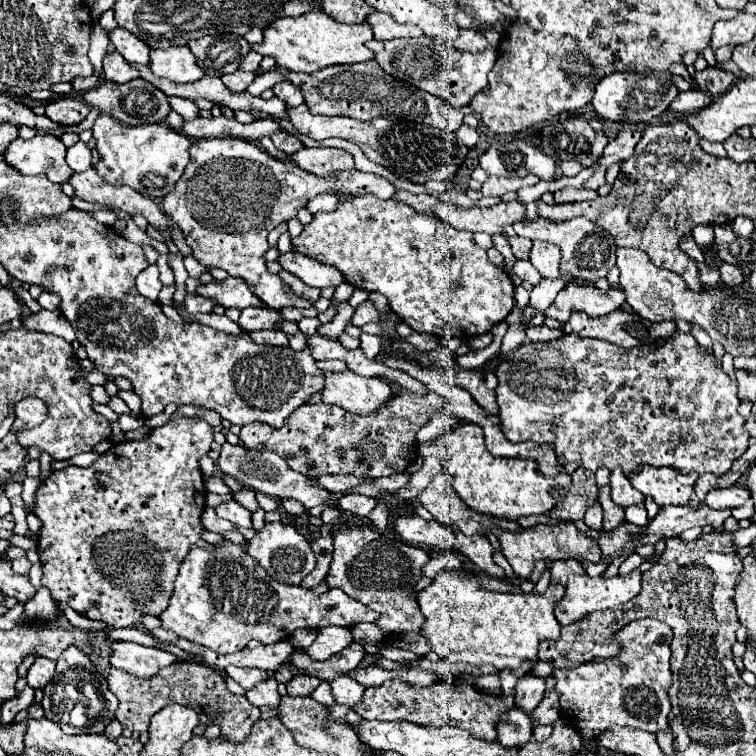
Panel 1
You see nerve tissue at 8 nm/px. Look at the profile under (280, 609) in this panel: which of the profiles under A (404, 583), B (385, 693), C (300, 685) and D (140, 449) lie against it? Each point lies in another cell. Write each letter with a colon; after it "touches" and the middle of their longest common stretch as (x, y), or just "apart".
A: touches (358, 601)
B: apart
C: apart
D: touches (179, 568)

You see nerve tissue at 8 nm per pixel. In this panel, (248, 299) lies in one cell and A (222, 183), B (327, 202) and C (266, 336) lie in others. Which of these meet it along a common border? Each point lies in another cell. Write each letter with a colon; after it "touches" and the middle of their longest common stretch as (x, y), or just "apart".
A: touches (248, 288)
B: apart
C: apart

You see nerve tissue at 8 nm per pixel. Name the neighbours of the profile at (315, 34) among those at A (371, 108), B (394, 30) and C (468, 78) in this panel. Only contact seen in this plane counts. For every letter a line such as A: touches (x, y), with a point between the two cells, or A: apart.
A: touches (325, 67)
B: touches (371, 29)
C: touches (369, 48)

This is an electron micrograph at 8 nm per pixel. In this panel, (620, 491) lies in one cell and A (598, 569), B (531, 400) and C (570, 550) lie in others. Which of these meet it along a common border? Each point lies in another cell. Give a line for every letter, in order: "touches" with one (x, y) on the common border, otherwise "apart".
A: apart
B: touches (621, 469)
C: apart

